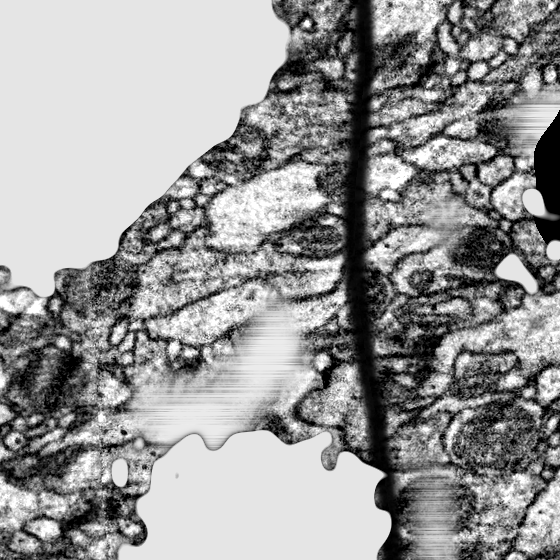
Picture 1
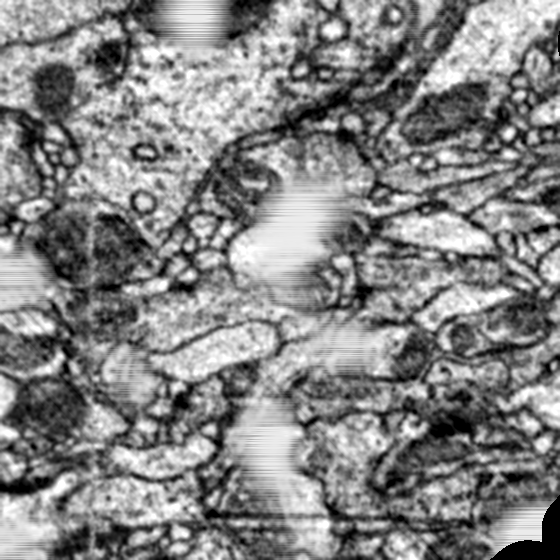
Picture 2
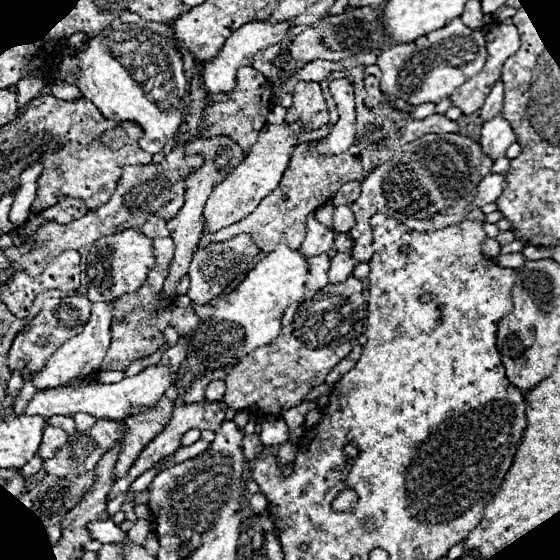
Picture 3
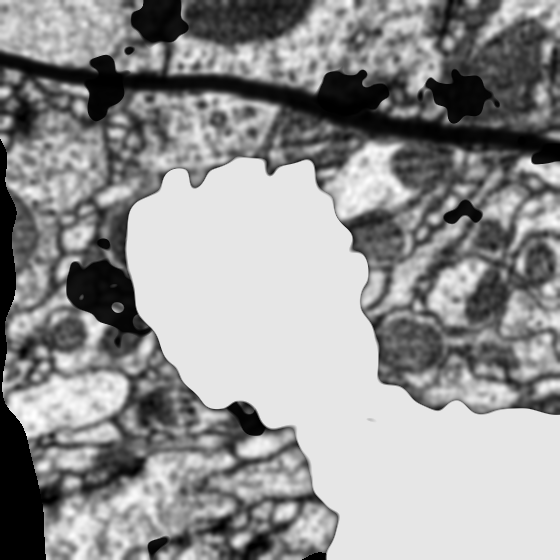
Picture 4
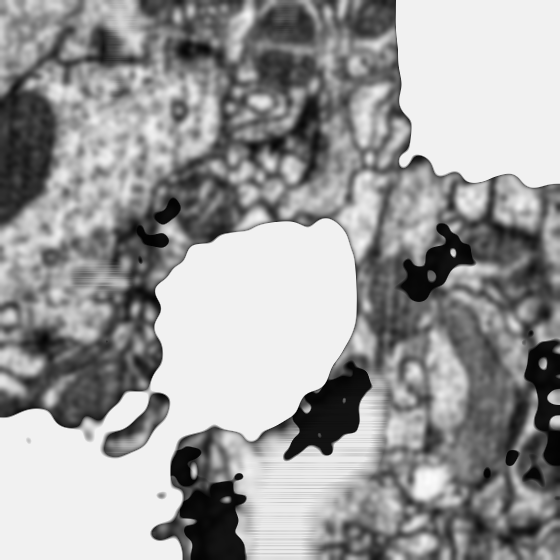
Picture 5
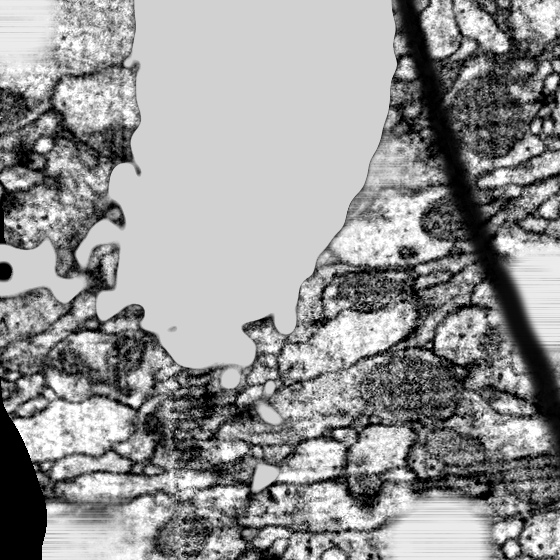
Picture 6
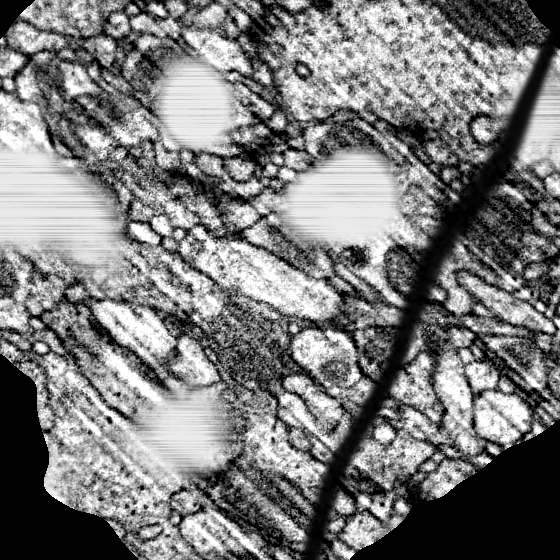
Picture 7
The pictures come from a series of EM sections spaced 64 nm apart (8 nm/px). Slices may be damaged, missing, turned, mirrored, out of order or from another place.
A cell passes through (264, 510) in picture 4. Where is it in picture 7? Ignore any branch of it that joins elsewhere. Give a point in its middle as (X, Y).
(50, 337)

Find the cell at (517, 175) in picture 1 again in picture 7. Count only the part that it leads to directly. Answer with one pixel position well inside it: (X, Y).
(502, 419)

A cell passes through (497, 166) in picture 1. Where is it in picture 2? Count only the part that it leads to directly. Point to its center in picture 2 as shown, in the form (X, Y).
(543, 240)

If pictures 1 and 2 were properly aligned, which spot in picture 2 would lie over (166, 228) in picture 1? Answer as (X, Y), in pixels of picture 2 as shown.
(176, 264)

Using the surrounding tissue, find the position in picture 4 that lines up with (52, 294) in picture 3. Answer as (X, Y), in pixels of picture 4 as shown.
(542, 298)

